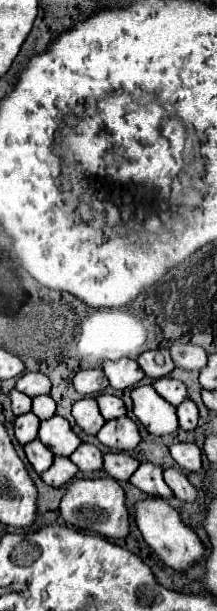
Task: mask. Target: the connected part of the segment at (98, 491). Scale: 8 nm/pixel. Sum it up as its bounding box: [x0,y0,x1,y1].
[60,478,130,540]

